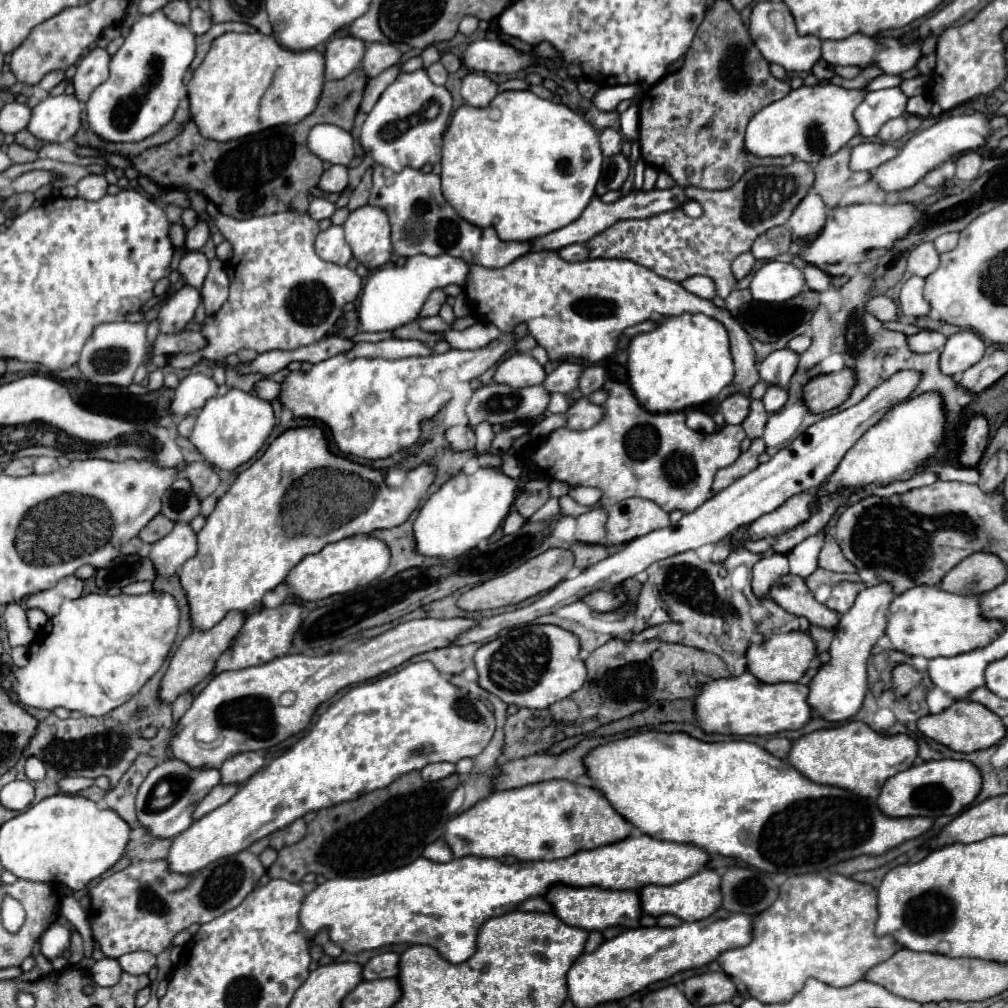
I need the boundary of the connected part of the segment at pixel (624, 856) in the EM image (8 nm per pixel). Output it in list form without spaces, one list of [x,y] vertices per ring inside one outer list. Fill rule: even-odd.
[[[629,835],[617,843],[609,843],[603,847],[579,851],[567,859],[557,861],[533,861],[533,863],[515,863],[505,865],[497,859],[485,859],[475,855],[465,855],[459,859],[451,859],[449,863],[435,863],[425,857],[415,859],[407,867],[397,867],[395,871],[385,871],[383,875],[373,875],[367,879],[329,879],[319,885],[313,893],[309,893],[303,901],[299,919],[305,935],[311,939],[319,929],[327,927],[329,937],[343,951],[361,953],[385,945],[411,943],[411,945],[431,945],[435,947],[447,961],[463,963],[475,953],[475,939],[479,927],[491,919],[513,911],[519,903],[529,897],[545,895],[551,885],[565,883],[573,887],[601,887],[601,889],[641,889],[645,885],[671,885],[679,883],[695,873],[699,873],[709,861],[709,853],[695,845],[669,843],[659,841],[649,835]]]

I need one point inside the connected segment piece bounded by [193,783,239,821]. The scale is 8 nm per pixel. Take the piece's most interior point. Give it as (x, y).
(221, 794)

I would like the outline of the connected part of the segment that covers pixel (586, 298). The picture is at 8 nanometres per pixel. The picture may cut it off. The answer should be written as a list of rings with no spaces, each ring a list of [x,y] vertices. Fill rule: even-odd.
[[[557,251],[527,253],[501,269],[473,265],[465,283],[465,293],[477,315],[503,333],[513,331],[519,323],[527,323],[529,333],[547,349],[551,361],[573,357],[587,363],[599,363],[617,351],[617,339],[625,327],[663,315],[705,313],[721,321],[729,333],[737,393],[749,397],[753,385],[759,381],[749,335],[727,311],[685,291],[679,283],[663,279],[651,269],[627,259],[585,259],[569,263],[561,259]]]

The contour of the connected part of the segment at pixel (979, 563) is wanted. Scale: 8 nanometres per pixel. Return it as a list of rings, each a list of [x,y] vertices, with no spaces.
[[[973,553],[955,565],[939,583],[943,591],[957,595],[979,595],[995,589],[1007,579],[1007,565],[991,553]]]

